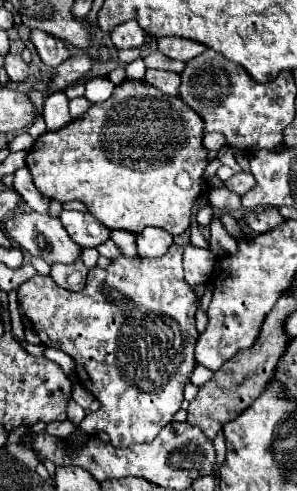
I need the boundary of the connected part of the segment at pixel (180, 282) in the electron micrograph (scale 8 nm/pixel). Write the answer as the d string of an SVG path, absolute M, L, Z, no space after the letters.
M173 244L161 258L117 258L111 260L107 268L91 268L81 292L65 290L57 286L51 276L41 274L23 282L17 290L23 314L33 322L33 330L39 334L43 346L67 352L77 364L75 372L81 386L87 388L101 404L97 412L83 418L79 428L87 434L109 434L111 444L117 448L151 442L159 430L173 420L173 414L183 402L183 388L197 366L197 294L191 286L185 286L181 258L183 246Z

